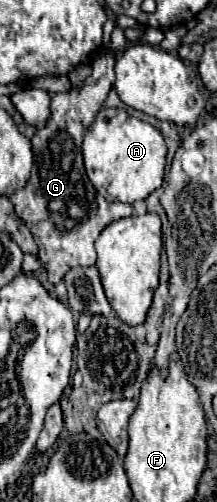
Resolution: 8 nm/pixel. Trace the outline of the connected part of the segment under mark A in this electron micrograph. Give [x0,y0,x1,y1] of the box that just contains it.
[82,109,166,203]

